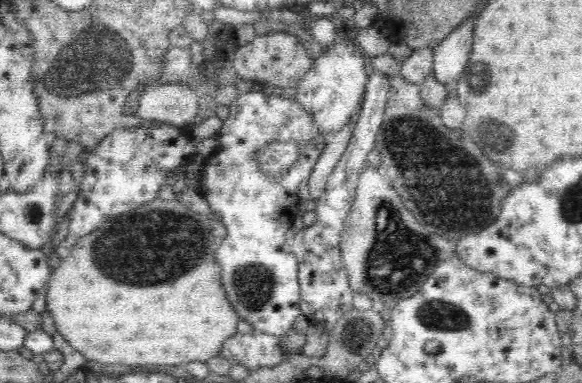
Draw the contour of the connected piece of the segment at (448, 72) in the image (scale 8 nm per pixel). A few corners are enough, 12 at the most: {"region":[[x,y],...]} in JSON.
{"region":[[474,21],[462,23],[434,49],[433,74],[455,87],[472,51]]}

